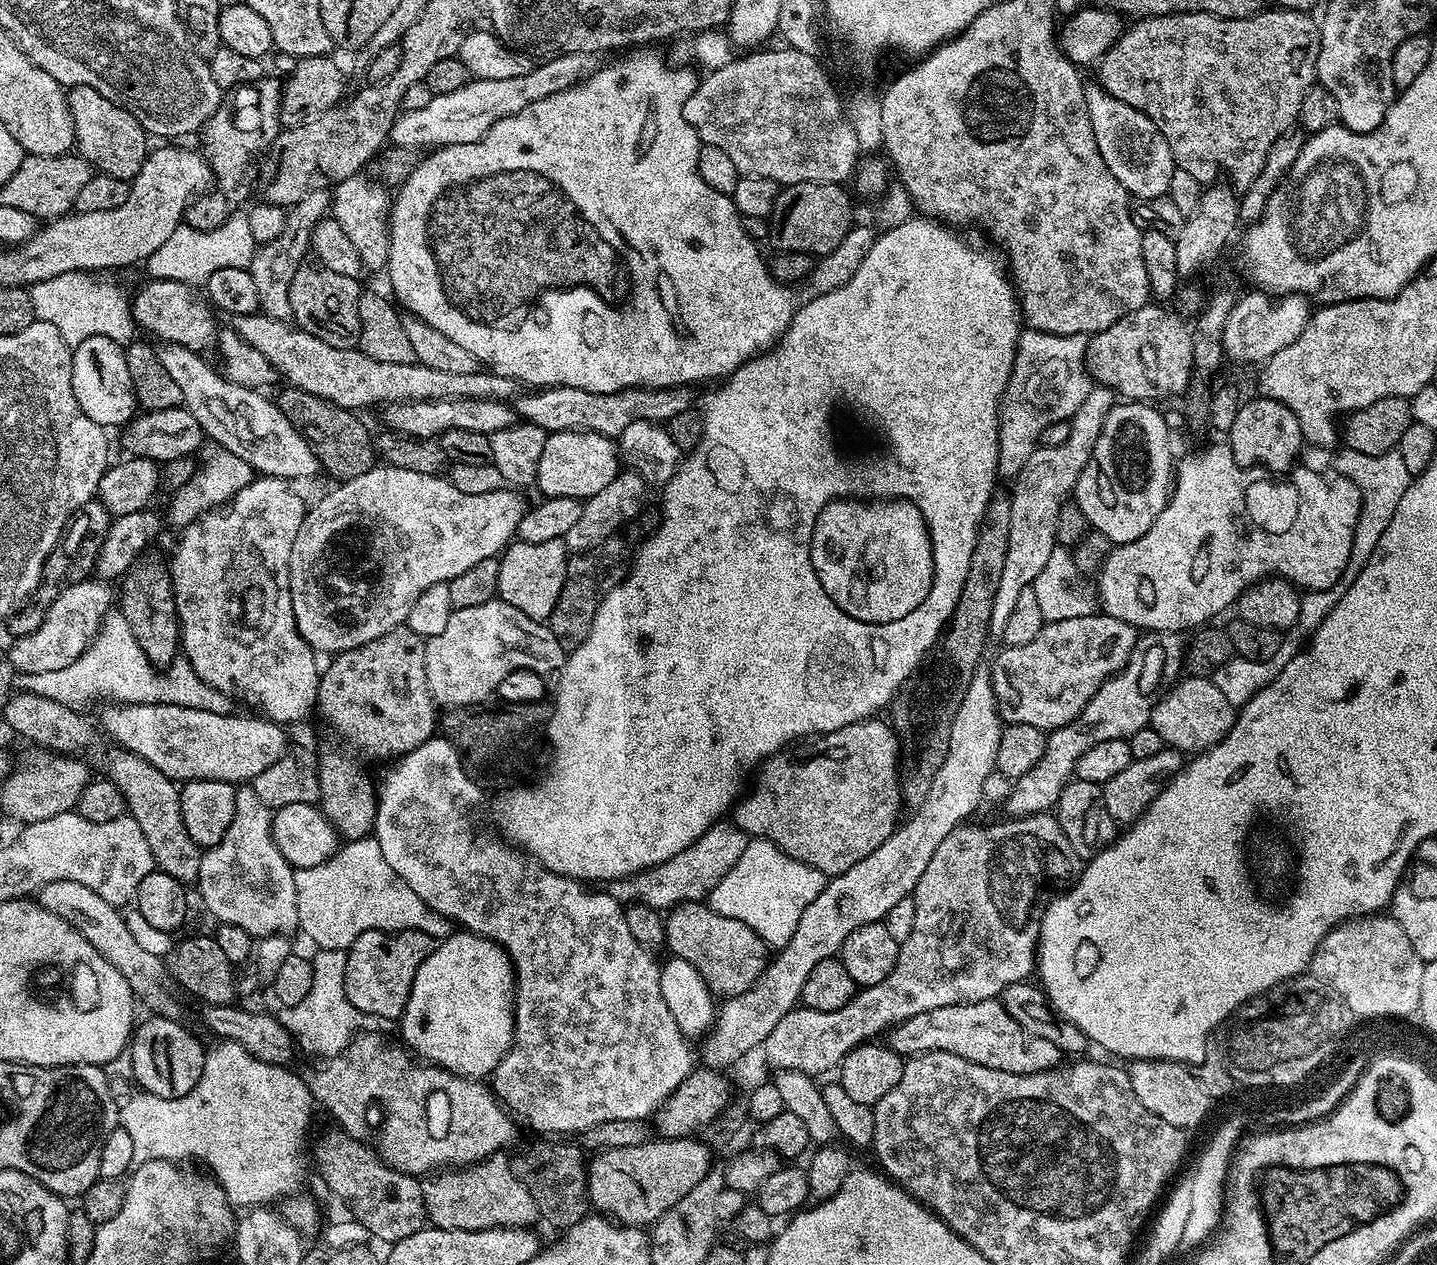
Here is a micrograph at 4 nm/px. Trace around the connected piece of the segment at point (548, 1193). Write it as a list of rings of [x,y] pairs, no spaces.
[[[540,1138],[537,1144],[524,1148],[510,1163],[514,1174],[526,1186],[530,1198],[538,1206],[541,1217],[549,1220],[559,1230],[573,1228],[584,1217],[589,1215],[588,1203],[588,1166],[586,1152],[579,1143],[555,1144],[555,1139]]]

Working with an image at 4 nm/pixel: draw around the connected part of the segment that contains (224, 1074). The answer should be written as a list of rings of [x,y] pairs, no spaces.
[[[225,1040],[217,1043],[217,1048],[210,1048],[204,1058],[204,1069],[202,1070],[202,1078],[198,1082],[198,1086],[194,1086],[194,1090],[190,1090],[190,1094],[186,1094],[182,1098],[158,1098],[154,1094],[143,1090],[137,1091],[137,1096],[132,1096],[128,1101],[121,1103],[118,1108],[118,1124],[126,1130],[126,1134],[130,1134],[130,1138],[134,1141],[134,1161],[136,1164],[145,1164],[151,1160],[171,1160],[173,1162],[184,1162],[180,1160],[201,1160],[210,1173],[211,1179],[220,1185],[221,1190],[226,1194],[228,1203],[240,1210],[251,1210],[257,1206],[268,1206],[273,1202],[279,1201],[281,1198],[287,1197],[288,1192],[296,1184],[296,1175],[300,1172],[300,1142],[304,1138],[304,1131],[308,1128],[308,1119],[312,1116],[312,1108],[314,1109],[314,1101],[312,1098],[312,1089],[296,1072],[291,1072],[291,1067],[283,1064],[271,1064],[270,1062],[262,1062],[258,1058],[254,1058],[254,1054],[250,1054],[242,1045],[233,1040]]]

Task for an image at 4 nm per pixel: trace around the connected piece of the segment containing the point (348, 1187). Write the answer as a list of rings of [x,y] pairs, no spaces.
[[[324,1128],[316,1137],[312,1140],[312,1160],[316,1163],[316,1168],[320,1171],[320,1176],[324,1179],[324,1184],[349,1208],[351,1219],[356,1220],[358,1223],[362,1223],[366,1226],[366,1229],[370,1230],[370,1234],[377,1240],[388,1240],[387,1242],[395,1242],[402,1240],[404,1238],[410,1238],[412,1234],[418,1234],[426,1226],[426,1221],[428,1220],[428,1211],[426,1210],[426,1202],[424,1201],[424,1185],[421,1183],[417,1177],[406,1174],[405,1172],[399,1172],[390,1167],[390,1165],[385,1164],[383,1160],[379,1159],[375,1151],[372,1152],[363,1143],[363,1139],[349,1136],[347,1132],[343,1130],[335,1130],[336,1132],[331,1132],[330,1129]]]

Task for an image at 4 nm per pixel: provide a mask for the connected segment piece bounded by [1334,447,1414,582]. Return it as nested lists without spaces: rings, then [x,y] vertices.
[[[1345,447],[1343,451],[1335,453],[1337,454],[1335,471],[1339,475],[1350,478],[1360,487],[1360,517],[1356,523],[1350,562],[1343,574],[1343,579],[1351,582],[1354,578],[1358,578],[1370,554],[1374,554],[1378,546],[1378,538],[1386,534],[1386,526],[1390,526],[1390,518],[1394,518],[1394,510],[1398,510],[1398,502],[1402,502],[1402,494],[1406,494],[1414,477],[1406,462],[1402,462],[1399,451],[1364,454],[1350,447]]]

